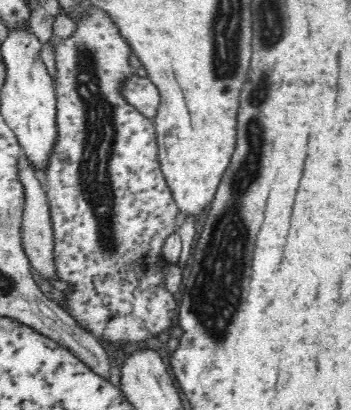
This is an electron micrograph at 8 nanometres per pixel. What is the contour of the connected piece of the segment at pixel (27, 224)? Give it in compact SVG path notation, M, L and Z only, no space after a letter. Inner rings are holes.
M34 167L22 168L20 170L20 181L24 185L25 203L22 215L23 235L22 244L32 268L36 270L46 280L59 280L55 267L54 235L51 221L49 201L43 184L43 180L34 171Z

